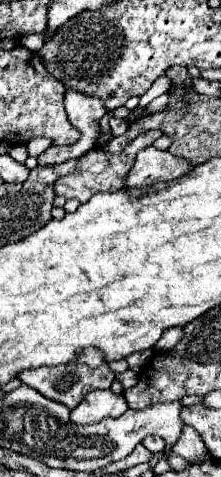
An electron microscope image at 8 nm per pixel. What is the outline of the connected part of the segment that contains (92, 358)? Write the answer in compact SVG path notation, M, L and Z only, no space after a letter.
M84 349L76 363L68 363L68 365L60 365L60 367L28 369L28 371L20 373L20 381L24 385L36 389L38 393L42 393L44 397L48 397L52 401L64 403L68 409L74 409L84 399L84 395L88 395L90 391L110 389L114 377L116 375L108 369L108 363L102 359L102 353L96 349Z

